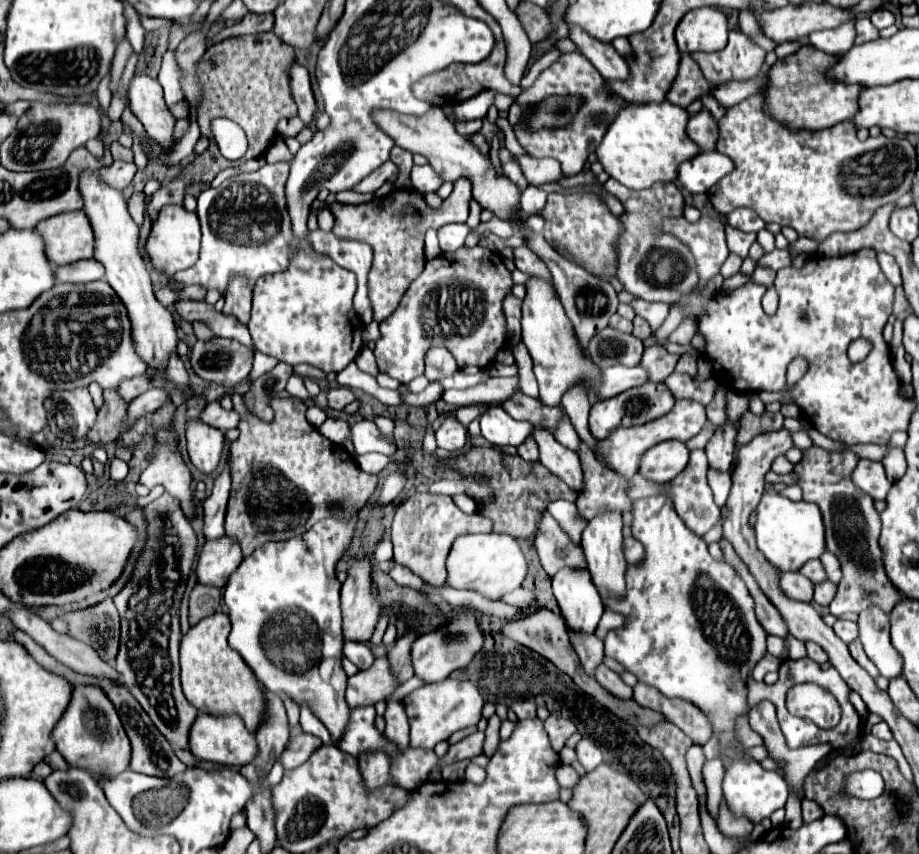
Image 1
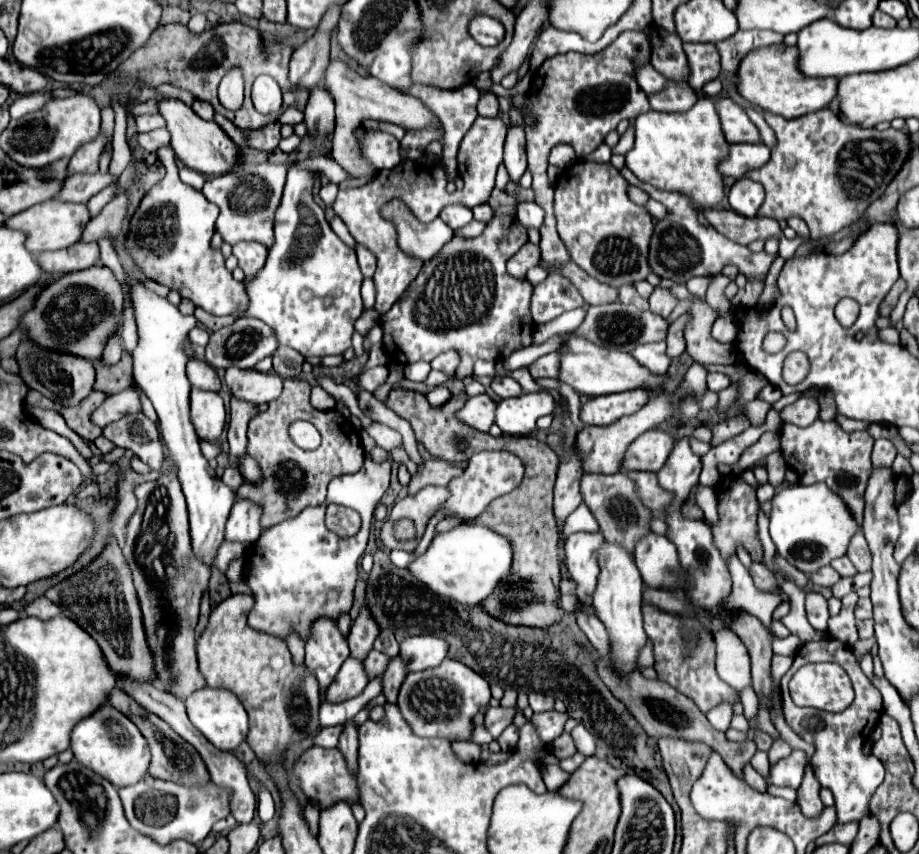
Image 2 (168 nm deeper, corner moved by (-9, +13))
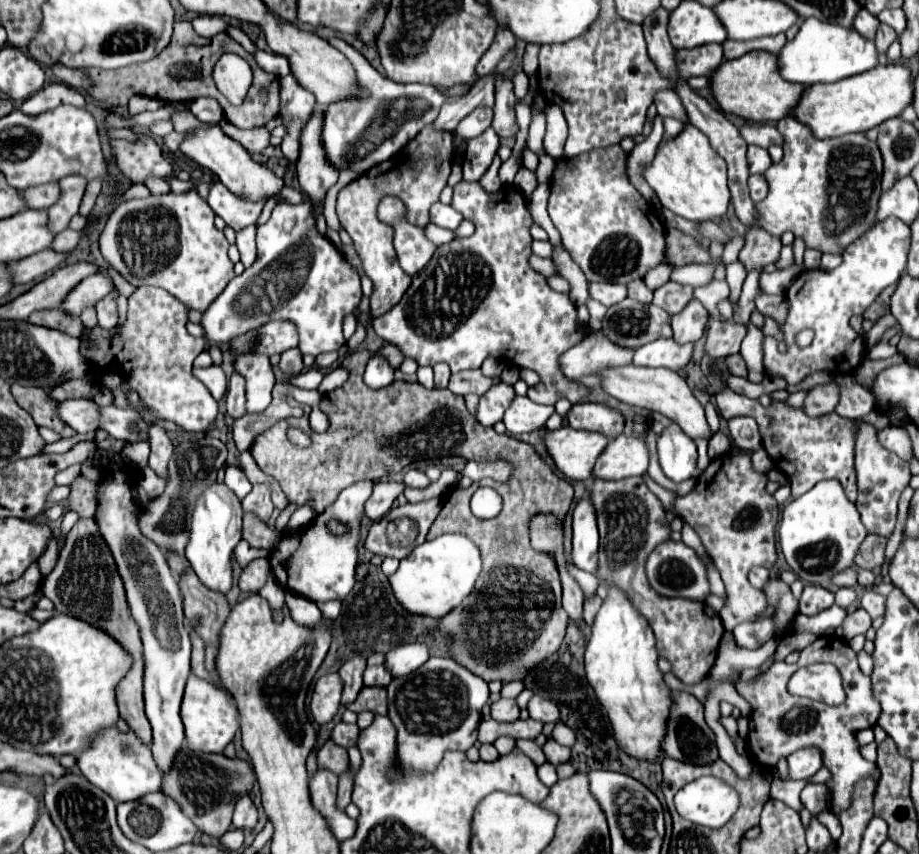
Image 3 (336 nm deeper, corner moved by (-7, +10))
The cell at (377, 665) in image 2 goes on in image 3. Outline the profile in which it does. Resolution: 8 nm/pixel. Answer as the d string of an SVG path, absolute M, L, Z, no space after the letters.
M372 665L364 671L364 685L388 685L392 681L392 675L384 665Z

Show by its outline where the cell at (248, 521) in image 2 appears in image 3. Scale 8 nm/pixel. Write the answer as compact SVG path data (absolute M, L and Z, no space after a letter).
M254 485L252 491L242 499L242 509L244 509L244 513L252 513L260 521L268 523L272 511L274 511L268 487L266 485Z

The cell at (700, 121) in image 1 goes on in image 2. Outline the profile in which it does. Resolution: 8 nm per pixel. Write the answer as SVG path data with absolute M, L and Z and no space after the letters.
M728 98L716 102L716 112L722 122L722 132L730 144L760 142L760 132L748 118L748 114Z

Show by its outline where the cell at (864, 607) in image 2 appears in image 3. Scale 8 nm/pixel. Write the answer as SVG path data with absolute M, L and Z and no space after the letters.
M866 591L860 599L860 607L866 609L870 613L872 619L880 617L882 611L884 611L884 597L882 595L876 595L874 591Z

